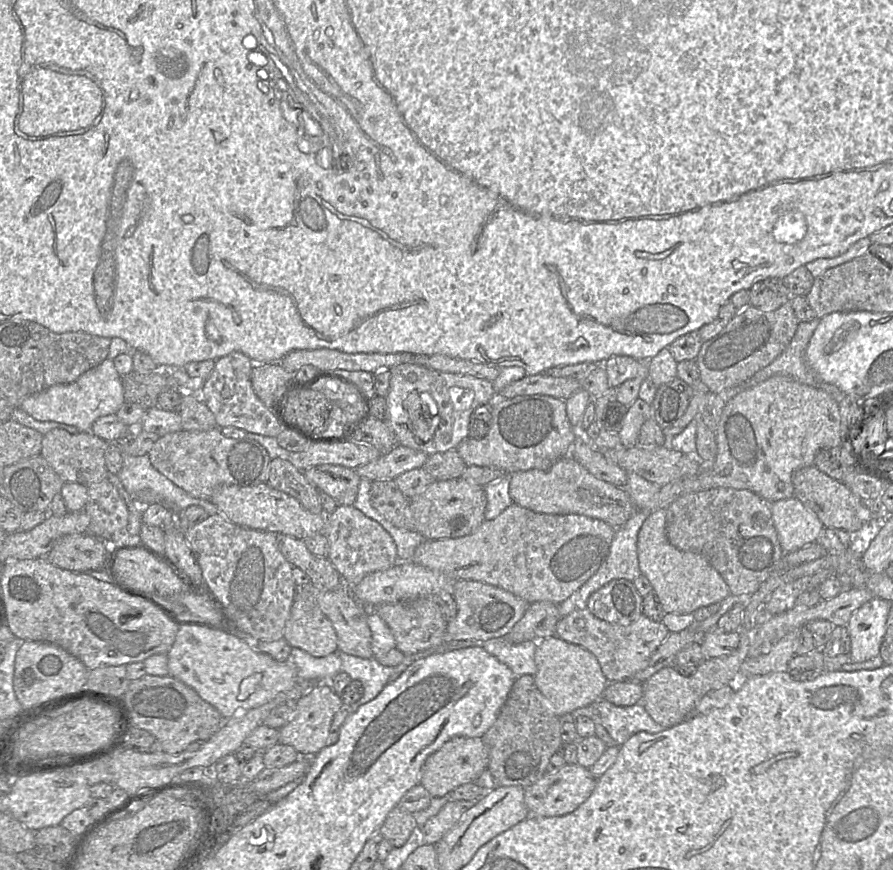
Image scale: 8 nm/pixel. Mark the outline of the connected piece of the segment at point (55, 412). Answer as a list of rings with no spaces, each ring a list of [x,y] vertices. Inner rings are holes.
[[[105,359],[98,366],[86,371],[70,384],[56,384],[22,401],[19,408],[39,421],[55,421],[76,426],[82,432],[90,432],[96,419],[116,414],[125,403],[123,385],[114,362]]]

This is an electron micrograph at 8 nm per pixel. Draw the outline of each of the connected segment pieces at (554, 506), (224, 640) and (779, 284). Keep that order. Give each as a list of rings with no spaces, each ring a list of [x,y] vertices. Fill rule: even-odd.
[[[570,456],[558,459],[547,470],[519,471],[509,477],[509,493],[513,503],[536,513],[584,515],[604,521],[617,529],[637,511],[632,499],[623,488],[596,478]]]
[[[204,623],[180,624],[175,641],[167,652],[169,675],[193,688],[198,695],[213,705],[224,719],[234,714],[261,706],[278,694],[295,687],[298,677],[295,667],[288,661],[278,662],[260,652],[250,639],[239,637],[236,632],[225,629],[220,623],[215,626]]]
[[[767,278],[754,283],[749,289],[750,305],[765,312],[778,309],[790,299],[782,279]]]

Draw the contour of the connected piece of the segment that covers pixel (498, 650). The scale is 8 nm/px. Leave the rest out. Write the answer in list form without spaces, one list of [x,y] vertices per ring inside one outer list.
[[[505,637],[492,638],[481,643],[481,646],[500,662],[507,665],[516,678],[523,675],[535,676],[537,666],[535,652],[538,641],[525,641],[519,644],[510,643]]]

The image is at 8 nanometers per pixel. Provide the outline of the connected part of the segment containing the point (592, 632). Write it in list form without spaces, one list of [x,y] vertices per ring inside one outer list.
[[[587,608],[575,610],[561,617],[555,630],[557,637],[591,652],[599,662],[608,682],[632,680],[636,673],[647,666],[653,652],[669,634],[662,621],[653,621],[643,614],[636,621],[621,625],[601,620]]]

